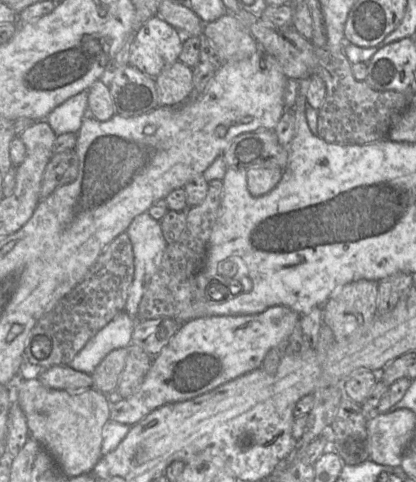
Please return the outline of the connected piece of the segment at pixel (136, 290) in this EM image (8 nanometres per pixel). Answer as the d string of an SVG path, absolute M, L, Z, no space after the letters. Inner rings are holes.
M148 212L136 216L126 233L134 253L134 277L124 311L136 319L140 301L159 268L168 243L164 239L160 222Z

